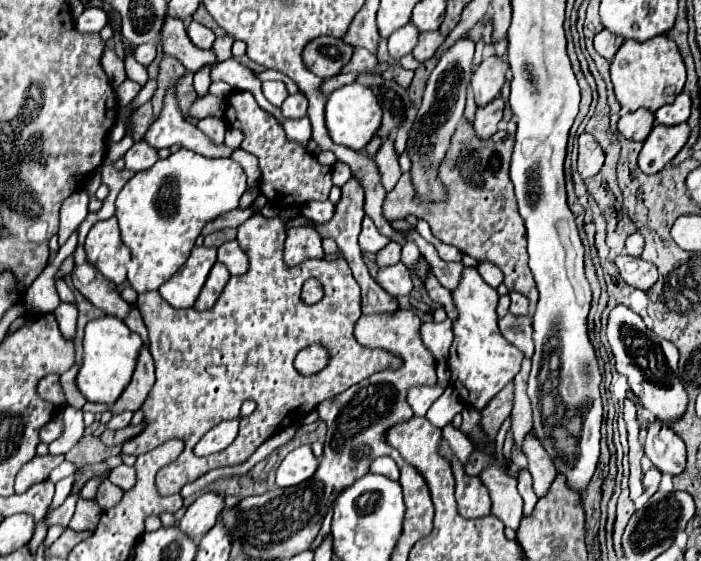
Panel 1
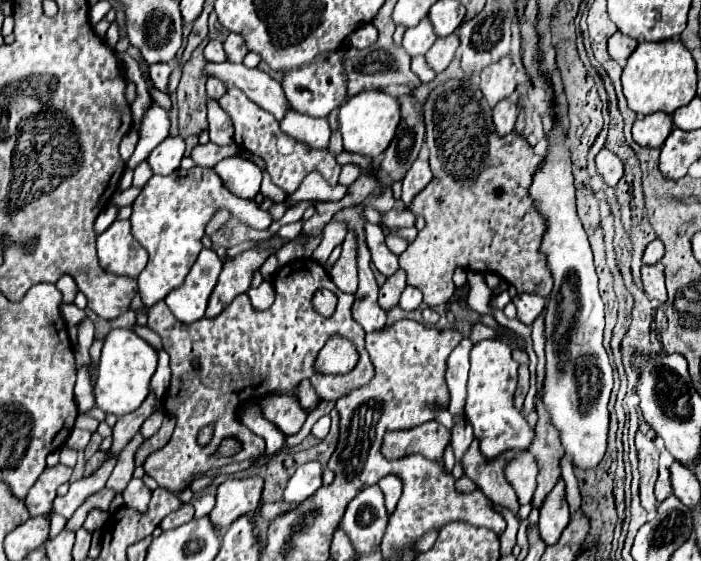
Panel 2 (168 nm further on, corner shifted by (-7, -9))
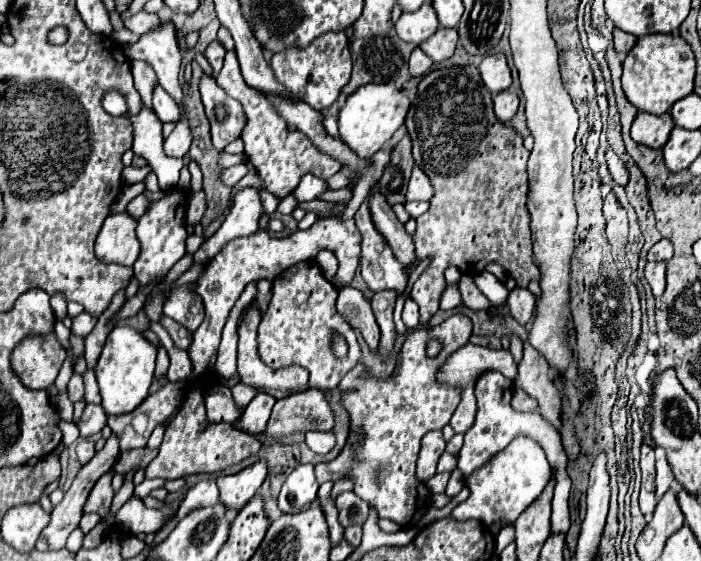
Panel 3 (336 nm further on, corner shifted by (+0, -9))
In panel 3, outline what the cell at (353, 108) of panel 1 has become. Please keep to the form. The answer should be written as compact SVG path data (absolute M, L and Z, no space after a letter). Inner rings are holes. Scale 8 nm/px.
M364 84L354 94L348 96L346 104L338 114L338 132L344 144L348 144L360 158L368 160L394 136L394 132L404 124L410 100L394 84Z

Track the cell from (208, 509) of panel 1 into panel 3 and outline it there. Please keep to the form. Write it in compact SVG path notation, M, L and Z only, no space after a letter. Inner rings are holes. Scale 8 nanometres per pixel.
M260 460L244 470L240 470L234 476L220 476L216 480L220 490L220 502L226 504L226 508L240 510L262 486L266 478L266 462Z

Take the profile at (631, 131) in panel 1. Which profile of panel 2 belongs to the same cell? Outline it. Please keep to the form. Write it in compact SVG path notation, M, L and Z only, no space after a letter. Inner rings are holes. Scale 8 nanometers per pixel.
M655 112L649 116L639 118L633 124L633 140L639 146L649 146L649 148L661 148L665 138L673 130L673 120L665 112Z

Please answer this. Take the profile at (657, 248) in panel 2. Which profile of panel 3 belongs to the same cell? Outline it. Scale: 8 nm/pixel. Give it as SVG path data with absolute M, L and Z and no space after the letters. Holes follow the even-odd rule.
M660 240L658 244L654 244L650 250L648 250L648 260L670 260L674 254L672 246L668 240Z

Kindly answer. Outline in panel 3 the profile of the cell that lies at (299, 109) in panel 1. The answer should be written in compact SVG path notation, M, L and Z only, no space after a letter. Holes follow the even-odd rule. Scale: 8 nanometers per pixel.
M342 30L322 34L306 48L288 48L284 52L274 54L270 66L274 70L276 80L282 82L282 86L290 94L298 96L300 100L304 100L312 108L318 108L320 112L338 98L340 90L350 80L352 60L350 60L350 50L348 50L348 38Z

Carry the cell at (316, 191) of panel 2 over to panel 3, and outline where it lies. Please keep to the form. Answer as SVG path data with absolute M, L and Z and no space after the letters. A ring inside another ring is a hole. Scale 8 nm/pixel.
M314 174L302 176L302 180L300 180L298 184L300 184L300 186L292 192L298 202L310 202L310 200L318 198L320 194L328 192L328 184L326 184L324 180L320 180L320 178L316 178Z

